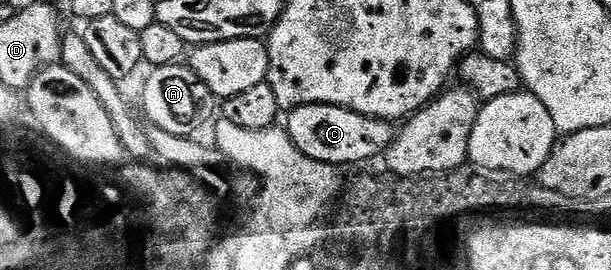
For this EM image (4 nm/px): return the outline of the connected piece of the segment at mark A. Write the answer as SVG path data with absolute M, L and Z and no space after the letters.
M182 63L161 65L150 72L142 91L142 105L149 124L175 137L191 138L213 120L216 98L189 66Z

